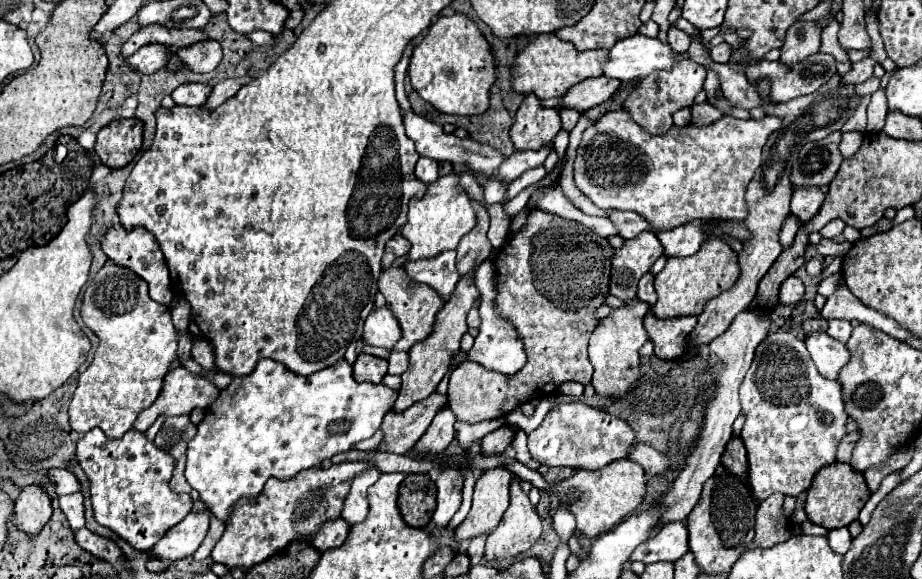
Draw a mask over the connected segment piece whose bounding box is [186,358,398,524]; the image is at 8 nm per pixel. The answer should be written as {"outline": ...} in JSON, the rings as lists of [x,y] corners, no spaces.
{"outline":[[[344,358],[312,376],[296,376],[296,372],[288,372],[280,362],[260,360],[248,376],[232,378],[230,386],[206,408],[206,416],[198,424],[198,434],[188,444],[186,480],[198,490],[200,500],[208,504],[210,512],[228,524],[232,508],[236,508],[240,500],[256,502],[270,476],[286,480],[300,470],[320,468],[324,460],[348,452],[356,442],[370,438],[382,424],[384,414],[394,406],[396,396],[398,392],[386,384],[356,382],[352,366]]]}

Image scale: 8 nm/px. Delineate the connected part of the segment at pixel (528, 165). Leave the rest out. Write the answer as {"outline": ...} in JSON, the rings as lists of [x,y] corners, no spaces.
{"outline":[[[546,144],[544,148],[538,148],[538,150],[516,150],[512,156],[508,156],[504,160],[504,164],[500,164],[498,180],[504,182],[504,186],[508,186],[526,170],[542,166],[544,160],[548,158],[548,154],[552,152],[552,148],[554,148],[554,144]]]}

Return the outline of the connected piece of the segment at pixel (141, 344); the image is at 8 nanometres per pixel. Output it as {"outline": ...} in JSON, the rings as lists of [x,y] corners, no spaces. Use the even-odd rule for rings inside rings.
{"outline":[[[110,262],[104,264],[104,268],[96,274],[96,278],[88,284],[84,292],[84,304],[80,312],[84,324],[98,334],[100,346],[94,354],[92,364],[86,372],[78,378],[78,388],[70,402],[70,426],[72,430],[86,434],[90,428],[102,428],[108,438],[120,438],[124,432],[128,432],[136,420],[136,416],[154,404],[154,400],[160,394],[162,380],[168,374],[168,368],[174,360],[178,360],[176,348],[178,348],[178,332],[172,324],[170,308],[154,302],[148,296],[148,284],[140,280],[132,270],[114,266]]]}

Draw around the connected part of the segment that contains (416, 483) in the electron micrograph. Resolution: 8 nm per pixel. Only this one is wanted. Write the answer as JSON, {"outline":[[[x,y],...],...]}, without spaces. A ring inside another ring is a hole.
{"outline":[[[406,474],[400,484],[398,508],[408,526],[428,526],[436,510],[436,486],[428,474]]]}

